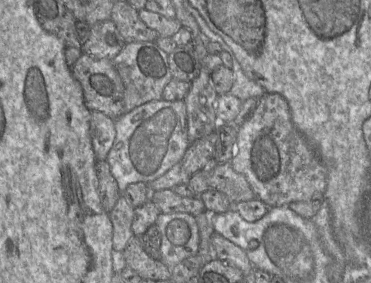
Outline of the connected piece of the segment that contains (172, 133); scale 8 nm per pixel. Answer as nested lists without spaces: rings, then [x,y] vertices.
[[[153,100],[135,107],[115,120],[116,137],[108,153],[106,161],[115,178],[120,192],[132,183],[151,181],[161,177],[174,165],[180,163],[190,142],[187,133],[187,115],[184,100]]]

